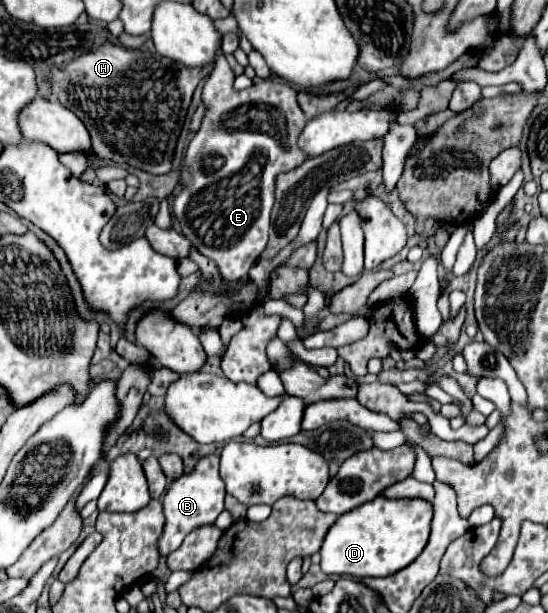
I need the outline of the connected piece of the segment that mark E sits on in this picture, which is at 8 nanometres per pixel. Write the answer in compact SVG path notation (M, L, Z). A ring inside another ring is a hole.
M218 48L218 60L210 72L204 90L202 102L206 114L200 130L190 140L180 172L182 190L172 198L172 218L180 224L182 236L186 236L192 246L214 260L220 268L224 280L240 280L248 274L250 266L258 260L268 242L270 228L270 210L274 206L274 184L276 176L298 168L308 156L298 146L298 136L304 130L308 118L296 102L298 90L284 82L264 80L246 90L234 90L234 72L230 70L222 48ZM204 156L214 156L220 160L218 168L204 168Z

